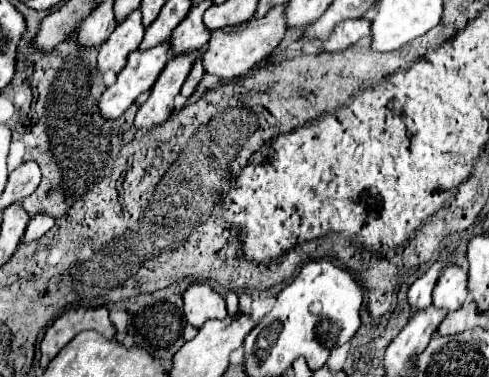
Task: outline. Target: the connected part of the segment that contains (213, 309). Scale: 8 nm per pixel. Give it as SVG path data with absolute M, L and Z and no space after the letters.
M195 283L183 293L185 317L193 327L201 327L209 319L225 319L227 307L219 293L205 283Z

